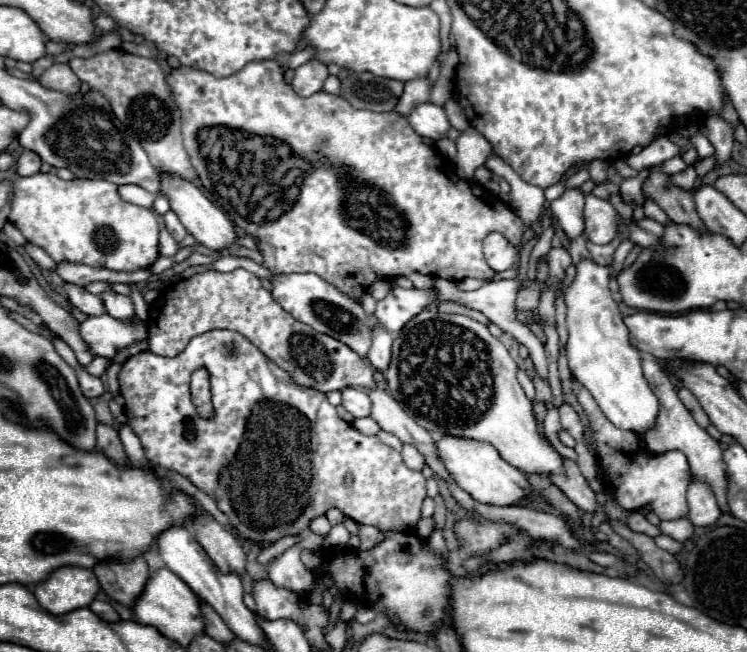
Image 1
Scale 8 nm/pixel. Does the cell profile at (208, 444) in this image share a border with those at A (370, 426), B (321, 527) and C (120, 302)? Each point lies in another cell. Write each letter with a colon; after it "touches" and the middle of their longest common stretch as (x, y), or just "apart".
A: touches (360, 431)
B: touches (314, 518)
C: apart

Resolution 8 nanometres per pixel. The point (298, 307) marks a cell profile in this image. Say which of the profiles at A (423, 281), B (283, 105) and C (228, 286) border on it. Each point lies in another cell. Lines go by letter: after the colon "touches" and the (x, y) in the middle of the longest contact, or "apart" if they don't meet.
A: apart
B: touches (324, 281)
C: touches (315, 329)

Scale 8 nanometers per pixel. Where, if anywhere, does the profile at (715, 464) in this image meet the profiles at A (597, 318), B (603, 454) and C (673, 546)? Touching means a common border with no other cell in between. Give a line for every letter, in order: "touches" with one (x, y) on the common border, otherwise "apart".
A: touches (652, 393)
B: touches (669, 451)
C: apart

